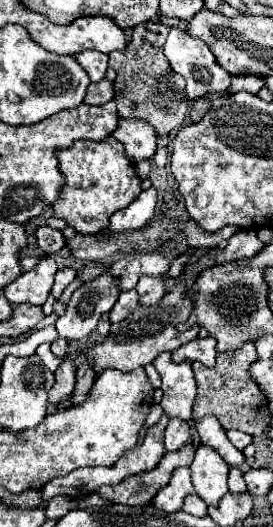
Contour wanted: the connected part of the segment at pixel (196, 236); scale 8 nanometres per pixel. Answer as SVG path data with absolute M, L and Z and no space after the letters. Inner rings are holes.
M186 220L182 238L186 240L186 244L190 248L214 248L214 246L220 246L226 240L230 240L230 236L236 234L238 230L240 228L236 228L236 226L224 226L220 232L204 232L204 230L200 230L198 224L194 224L192 220Z

